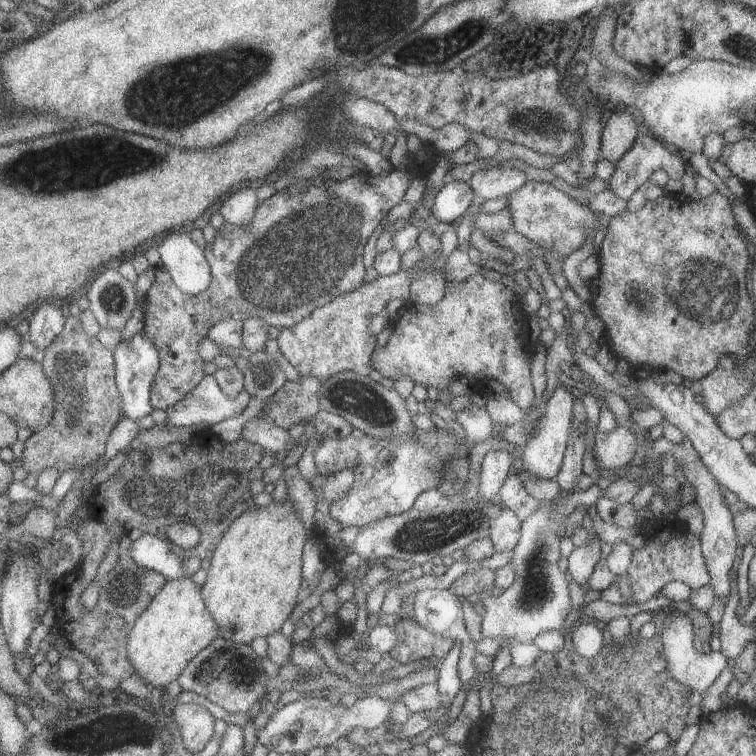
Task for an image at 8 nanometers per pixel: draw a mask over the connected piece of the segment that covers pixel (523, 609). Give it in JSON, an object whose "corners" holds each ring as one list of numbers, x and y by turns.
{"corners":[[556,501,540,502,540,508,522,521,520,541,513,549,514,554,509,562,514,566,515,578,512,586,504,590,497,598,491,596,482,599,486,609,481,627,482,635,484,638,491,637,503,641,500,650,509,650,509,643,512,640,520,643,533,643,534,638,540,633,555,629,560,630,571,612,570,588,566,579,567,572,562,571,560,564,558,564,561,558,560,542,565,536,557,534,559,527,566,526,568,520,560,514,552,514]]}

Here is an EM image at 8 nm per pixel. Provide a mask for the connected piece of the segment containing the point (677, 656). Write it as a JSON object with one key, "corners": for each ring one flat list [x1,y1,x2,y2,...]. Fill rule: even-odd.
{"corners":[[668,610,664,616,664,629,661,633,664,644,667,668,672,678,680,684,688,686,691,691,702,693,707,691,716,682,728,665,728,659,721,651,712,651,709,654,701,654,694,647,694,627,690,616,681,614,675,610]]}

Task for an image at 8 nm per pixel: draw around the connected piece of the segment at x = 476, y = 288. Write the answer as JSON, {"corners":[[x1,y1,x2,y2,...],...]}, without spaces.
{"corners":[[481,273,464,280,463,282,452,282,452,280,447,282,447,296,436,305,420,305,420,304,408,304,408,310,406,310,406,316,404,318,400,318,393,325,394,332,391,336,390,342,381,350,378,350,378,353,373,358,373,365,376,370,378,370,383,377,386,376,395,376,398,374,407,374,410,378,413,378,414,381,418,384,422,385,430,385,433,387,439,388,440,398,439,400,450,407,450,402,452,402,453,398,450,396,450,386,452,386,452,380,462,378,462,376,466,376,466,378,470,378,470,380,498,380,498,382,502,382,506,388,508,388,508,392,510,392,510,399,517,405,522,408,526,414,531,417,531,409,530,406,534,404,534,400,540,394,540,390,536,389,533,384,532,374,531,374,531,362,530,362,530,353,529,349,531,345,526,346,524,348,524,344,522,344,520,340,520,330,524,328,524,324,528,325,529,316,526,316,524,312,523,306,521,305,520,298,518,294,512,292,508,286,504,286,502,282,496,282,496,280,489,280,482,276]]}

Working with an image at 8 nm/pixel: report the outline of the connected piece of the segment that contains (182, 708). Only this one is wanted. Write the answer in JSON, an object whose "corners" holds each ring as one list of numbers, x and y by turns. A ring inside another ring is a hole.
{"corners":[[197,699,192,704,176,702,169,711,184,736,186,747,194,753,204,752,216,735,216,716]]}

